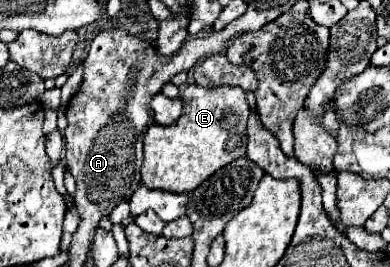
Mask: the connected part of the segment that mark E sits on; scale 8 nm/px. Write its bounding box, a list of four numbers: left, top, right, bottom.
[142,84,250,192]

